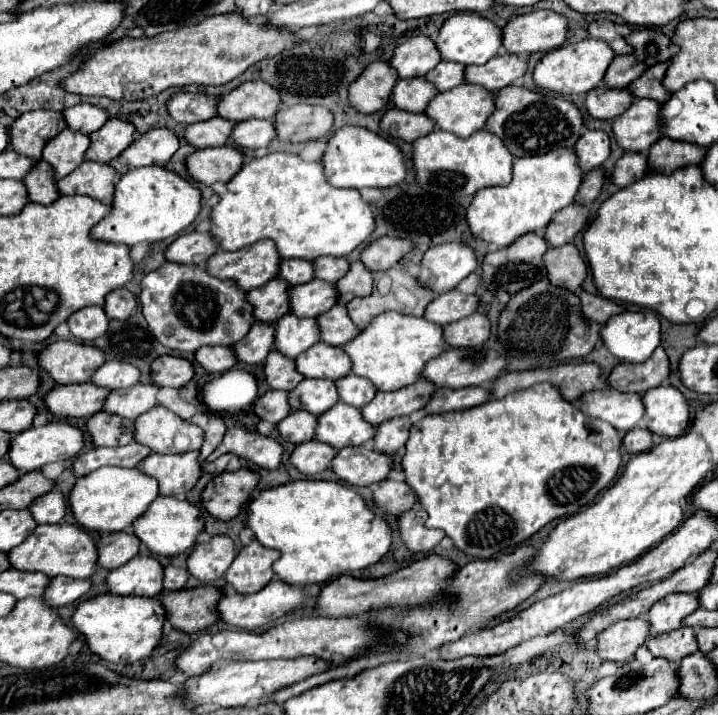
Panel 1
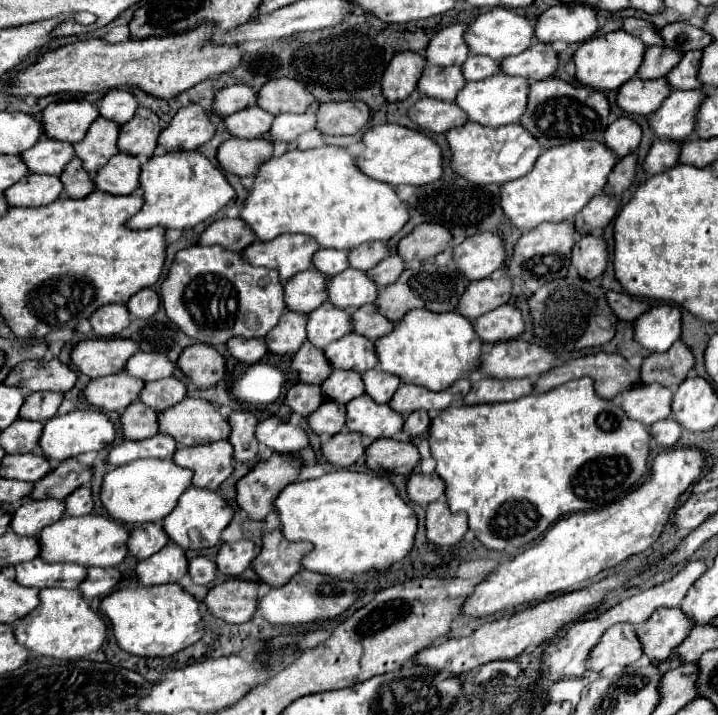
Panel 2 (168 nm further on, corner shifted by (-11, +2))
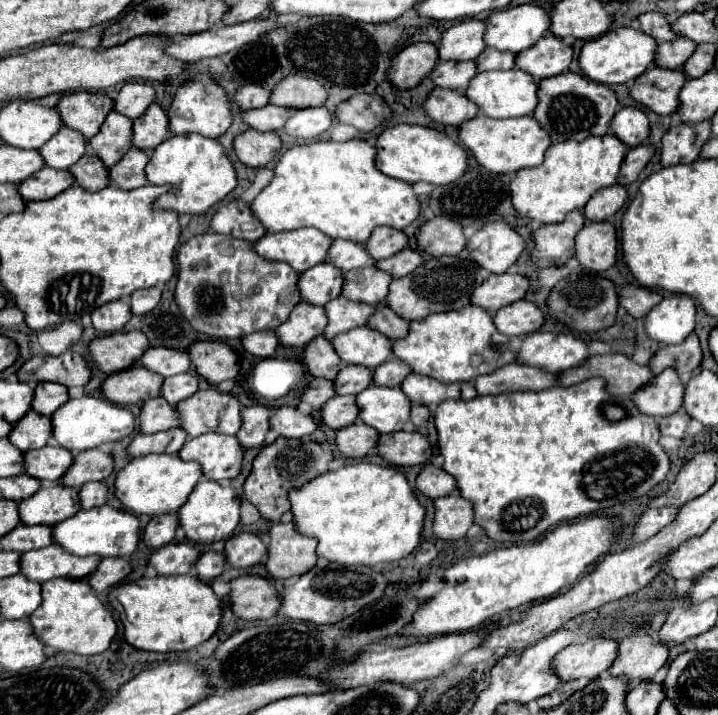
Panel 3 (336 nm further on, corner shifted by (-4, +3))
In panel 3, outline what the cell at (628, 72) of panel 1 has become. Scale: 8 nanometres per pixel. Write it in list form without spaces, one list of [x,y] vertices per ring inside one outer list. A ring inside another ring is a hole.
[[[676,38],[672,42],[662,42],[658,44],[658,52],[654,58],[654,64],[660,68],[682,68],[682,64],[692,56],[696,44],[688,38]]]

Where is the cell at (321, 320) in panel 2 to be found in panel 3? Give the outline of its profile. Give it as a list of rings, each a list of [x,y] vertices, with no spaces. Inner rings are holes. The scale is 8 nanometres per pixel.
[[[338,296],[330,302],[326,302],[324,310],[326,310],[328,326],[326,326],[322,336],[332,340],[336,334],[342,334],[346,330],[364,326],[368,316],[374,312],[374,306],[352,302],[352,300],[346,300],[344,296]]]

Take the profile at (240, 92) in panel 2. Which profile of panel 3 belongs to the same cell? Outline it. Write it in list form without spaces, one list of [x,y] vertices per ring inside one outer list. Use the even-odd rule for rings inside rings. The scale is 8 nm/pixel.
[[[242,84],[242,86],[238,86],[238,90],[234,94],[234,102],[242,110],[262,108],[262,106],[268,104],[268,98],[270,98],[270,90],[256,86],[256,84]]]

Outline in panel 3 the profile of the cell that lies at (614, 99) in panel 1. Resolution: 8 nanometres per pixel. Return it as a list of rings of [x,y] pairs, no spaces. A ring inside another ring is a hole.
[[[652,66],[634,80],[634,84],[630,86],[630,96],[636,104],[656,114],[674,114],[678,104],[678,92],[684,82],[686,76],[682,70],[664,70]]]

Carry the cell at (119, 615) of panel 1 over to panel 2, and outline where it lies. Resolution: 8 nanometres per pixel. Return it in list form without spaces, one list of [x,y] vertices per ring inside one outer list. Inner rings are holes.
[[[179,583],[165,585],[135,585],[113,591],[101,601],[101,613],[111,621],[117,645],[139,657],[169,657],[203,637],[205,625],[201,603],[187,593]]]

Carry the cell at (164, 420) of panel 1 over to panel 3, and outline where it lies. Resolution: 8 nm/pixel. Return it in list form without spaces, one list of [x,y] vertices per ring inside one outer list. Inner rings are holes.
[[[198,390],[192,398],[176,404],[180,414],[180,428],[188,438],[196,438],[208,432],[236,434],[240,430],[240,402],[232,394],[218,390]]]

